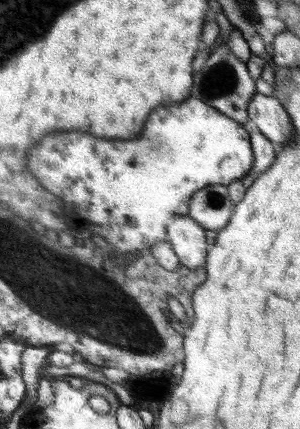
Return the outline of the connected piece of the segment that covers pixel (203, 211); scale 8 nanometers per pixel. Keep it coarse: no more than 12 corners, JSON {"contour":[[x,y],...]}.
{"contour":[[226,185],[192,194],[187,215],[205,229],[229,222],[236,206]]}

